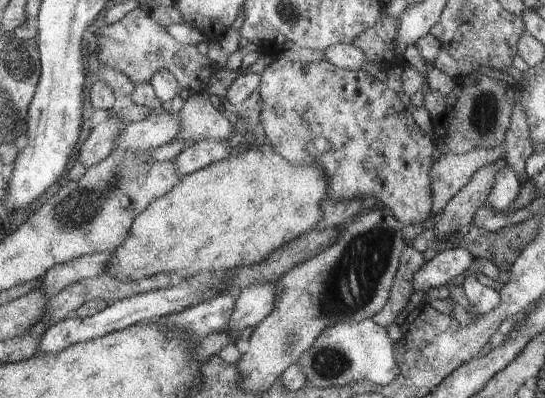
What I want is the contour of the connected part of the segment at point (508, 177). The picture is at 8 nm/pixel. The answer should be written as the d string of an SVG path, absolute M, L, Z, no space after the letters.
M506 165L495 177L494 185L487 197L488 203L494 210L507 210L518 197L521 186L522 183L518 179L515 170Z

